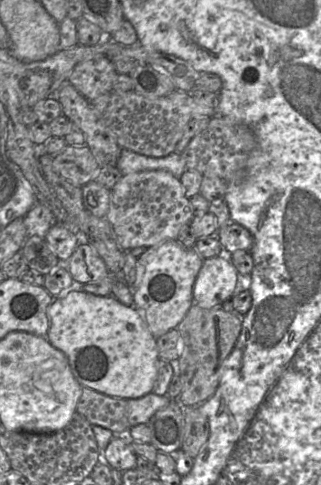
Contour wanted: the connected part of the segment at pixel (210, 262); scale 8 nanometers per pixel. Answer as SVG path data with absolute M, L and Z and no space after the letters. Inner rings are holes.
M219 256L204 259L193 287L194 304L218 308L239 290L239 275L230 261Z

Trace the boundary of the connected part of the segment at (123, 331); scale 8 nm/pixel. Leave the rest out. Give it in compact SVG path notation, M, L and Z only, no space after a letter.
M74 282L71 289L53 298L48 307L47 340L67 357L82 387L123 399L140 398L153 392L160 357L156 338L142 313L113 296L83 291L82 286Z

